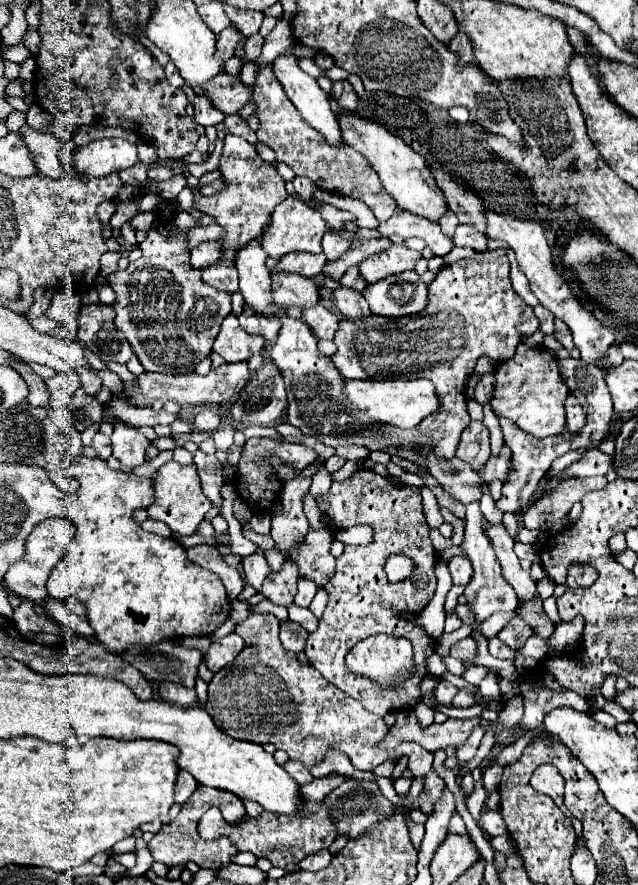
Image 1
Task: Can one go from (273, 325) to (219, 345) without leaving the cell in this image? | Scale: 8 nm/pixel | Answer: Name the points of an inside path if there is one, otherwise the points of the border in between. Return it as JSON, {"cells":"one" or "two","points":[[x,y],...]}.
{"cells":"two","points":[[240,324],[240,326],[244,330],[247,330],[249,333],[263,336],[267,340],[268,345]]}

